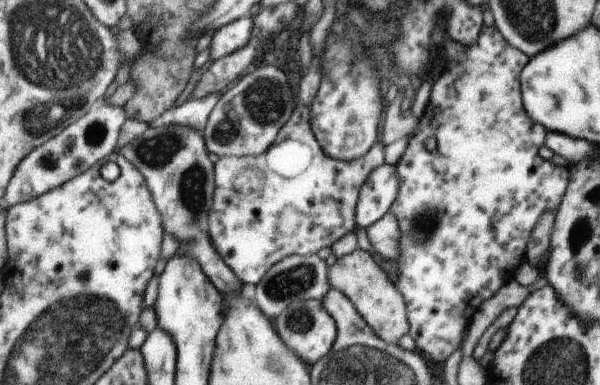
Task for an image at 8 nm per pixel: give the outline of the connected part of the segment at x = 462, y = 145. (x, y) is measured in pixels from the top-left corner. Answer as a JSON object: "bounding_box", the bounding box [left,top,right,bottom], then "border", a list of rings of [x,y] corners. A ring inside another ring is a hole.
{"bounding_box":[390,26,571,362],"border":[[[485,26],[479,32],[477,43],[473,46],[459,46],[454,42],[450,47],[442,46],[445,58],[447,58],[447,68],[445,72],[441,71],[435,75],[435,79],[429,92],[429,102],[418,118],[417,128],[413,132],[413,136],[407,139],[407,148],[403,152],[403,156],[395,165],[396,176],[399,178],[399,194],[396,196],[396,201],[392,204],[390,213],[397,220],[397,230],[399,230],[399,238],[397,238],[397,278],[393,284],[396,285],[396,290],[401,294],[405,304],[405,312],[408,325],[408,335],[415,343],[415,350],[421,354],[427,353],[427,357],[433,362],[444,362],[457,348],[460,348],[463,340],[463,330],[467,328],[467,322],[473,314],[473,310],[479,308],[479,304],[483,300],[487,300],[489,296],[493,296],[497,292],[497,288],[514,278],[515,272],[523,264],[525,258],[525,247],[530,237],[531,230],[534,224],[539,220],[544,212],[554,211],[560,206],[562,197],[567,191],[567,180],[571,174],[567,174],[565,167],[553,166],[551,162],[545,162],[539,158],[537,150],[543,144],[545,130],[531,122],[521,106],[519,100],[519,74],[522,68],[527,64],[528,57],[521,53],[519,49],[513,48],[509,45],[505,38],[491,26]],[[433,136],[437,141],[435,151],[429,152],[424,145],[424,141]]]}

